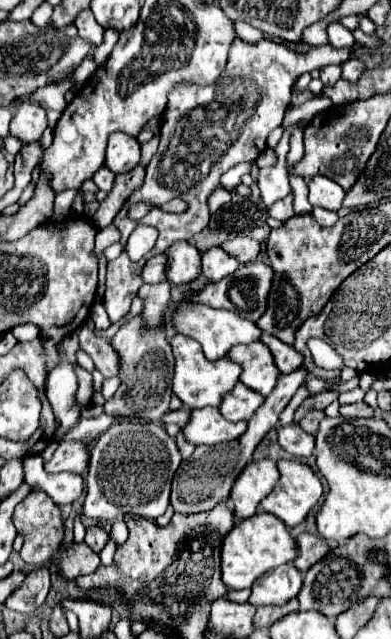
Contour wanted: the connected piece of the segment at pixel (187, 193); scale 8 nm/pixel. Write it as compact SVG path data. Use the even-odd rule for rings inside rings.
M237 37L231 45L229 63L219 81L201 89L193 85L177 87L173 93L169 93L169 103L161 117L159 149L147 165L145 181L127 197L121 211L113 219L113 225L121 233L123 247L127 245L127 239L137 225L153 225L159 231L159 239L153 251L149 251L139 261L131 261L127 251L123 251L113 263L109 263L103 305L109 313L111 323L117 323L123 315L127 315L137 289L143 285L139 273L147 259L165 253L175 241L191 241L193 235L205 229L209 223L207 197L213 189L217 189L219 177L243 161L255 161L265 151L267 135L281 125L283 115L291 105L293 83L297 77L325 65L341 65L359 47L363 45L353 43L351 47L333 47L327 43L309 47L309 51L299 53L271 39L259 41L257 45L247 45ZM175 197L181 197L187 203L187 209L183 213L163 211L161 205L169 203ZM137 201L151 201L155 207L141 221L131 221L127 217L127 209Z

